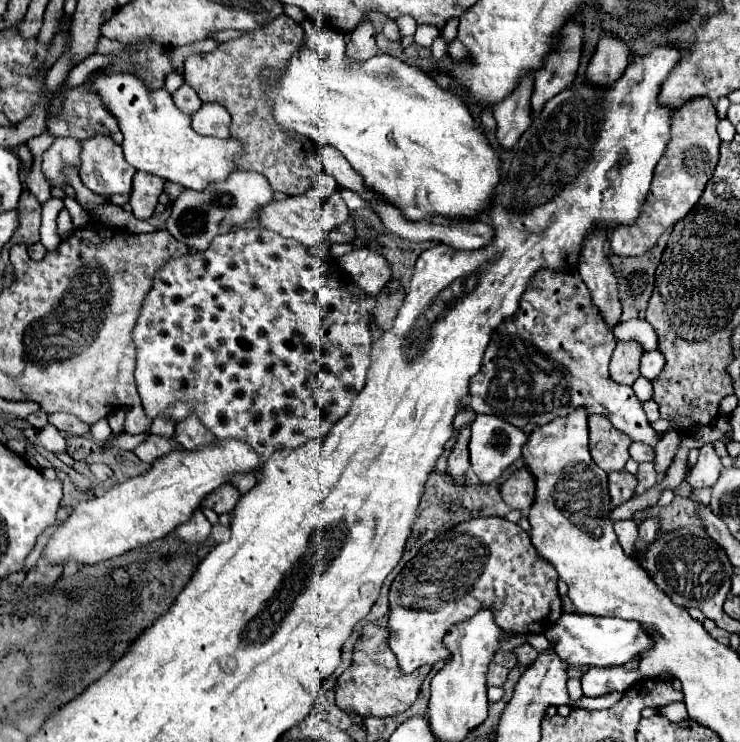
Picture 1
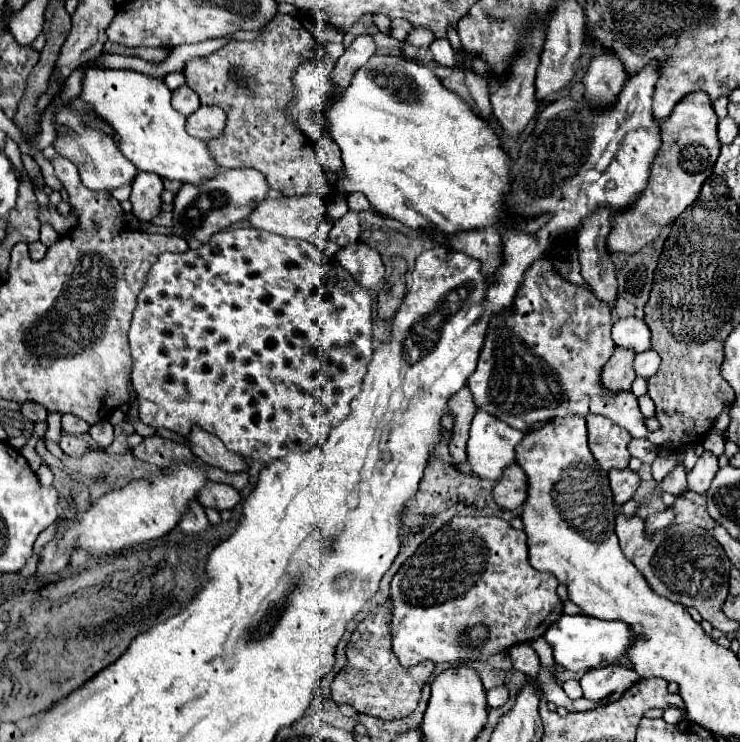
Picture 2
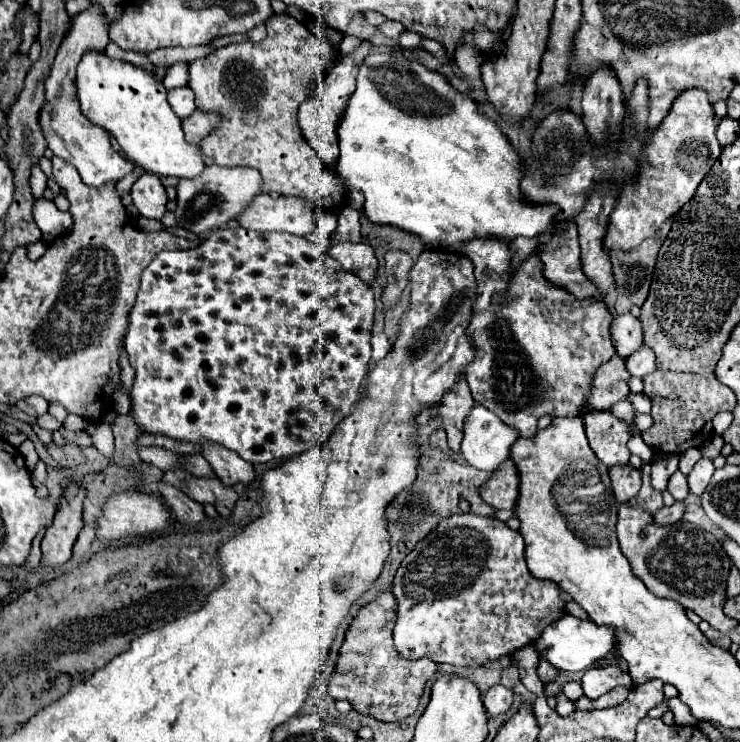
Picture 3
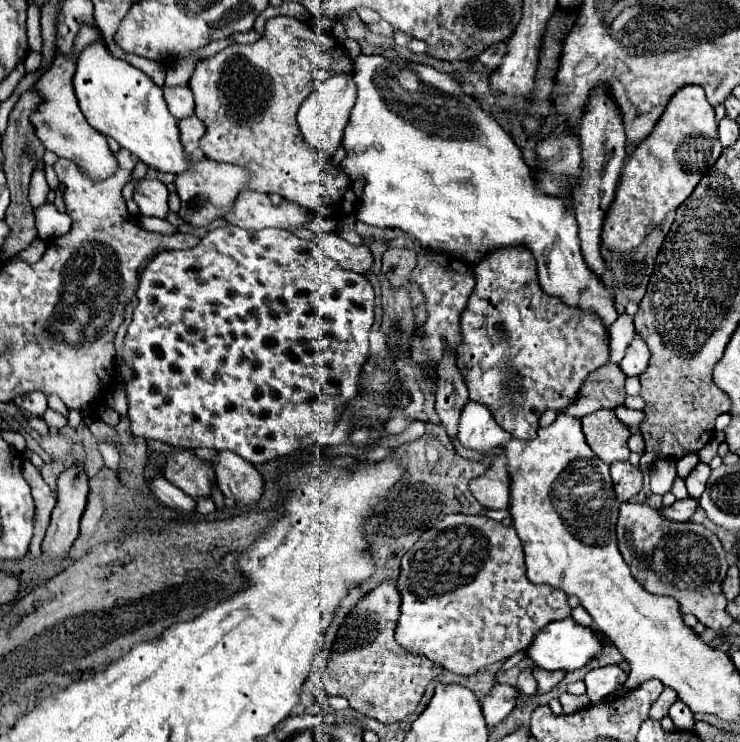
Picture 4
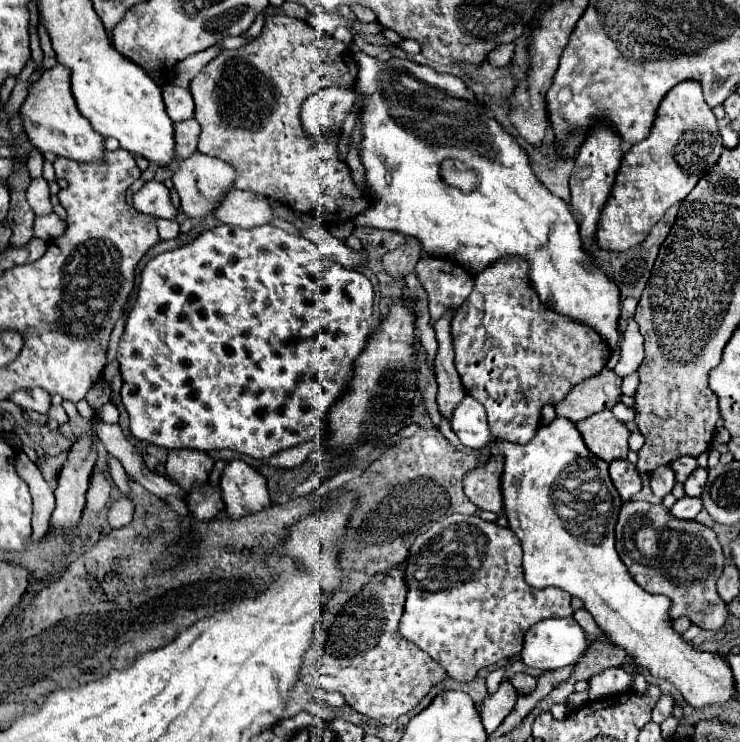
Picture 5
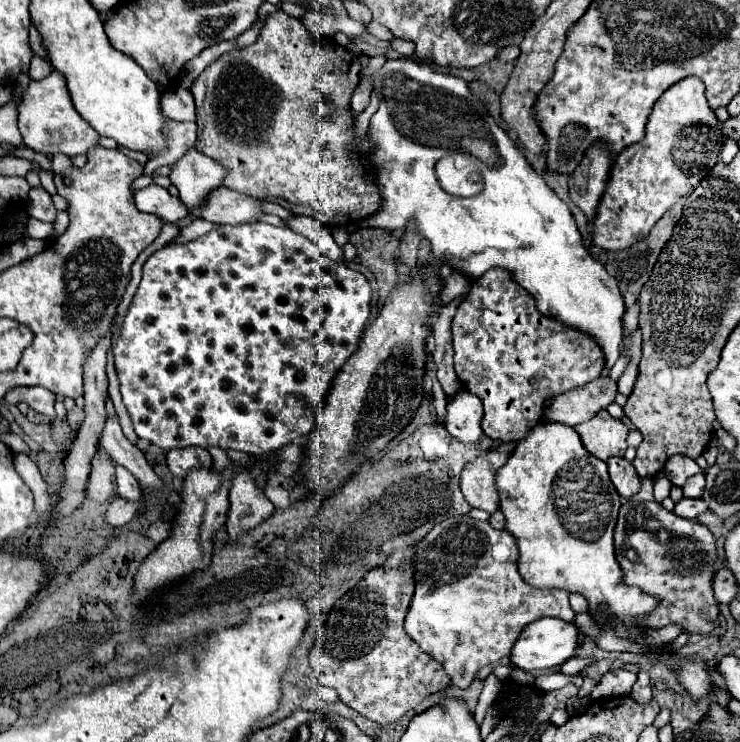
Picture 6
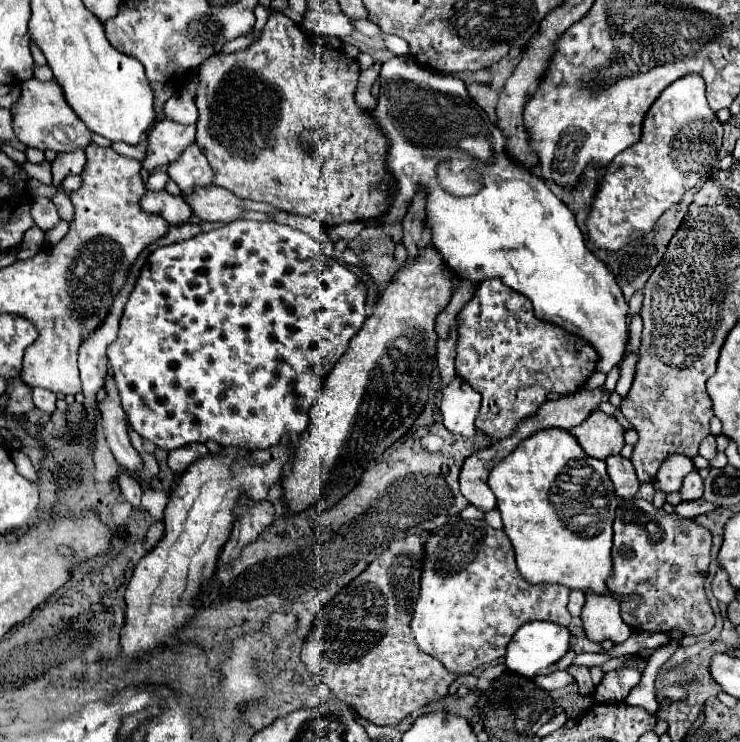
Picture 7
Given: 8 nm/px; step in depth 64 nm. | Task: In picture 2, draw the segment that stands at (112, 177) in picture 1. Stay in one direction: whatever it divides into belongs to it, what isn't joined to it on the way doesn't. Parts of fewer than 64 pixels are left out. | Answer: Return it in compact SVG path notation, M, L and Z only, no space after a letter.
M80 132L80 136L58 136L54 142L54 148L60 148L60 152L64 152L64 158L68 158L76 164L82 182L90 190L112 192L116 188L130 184L136 176L134 164L124 158L124 154L118 150L116 142L112 140L112 136L108 136L104 132Z

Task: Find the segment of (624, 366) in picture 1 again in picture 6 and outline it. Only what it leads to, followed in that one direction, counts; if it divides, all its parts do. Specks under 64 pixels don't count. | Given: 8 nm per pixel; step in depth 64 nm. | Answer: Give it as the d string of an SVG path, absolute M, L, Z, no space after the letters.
M600 376L584 386L576 386L570 392L564 392L564 396L558 396L552 400L550 410L546 412L546 422L564 422L570 426L576 426L580 422L590 420L614 402L618 394L618 384L610 376Z

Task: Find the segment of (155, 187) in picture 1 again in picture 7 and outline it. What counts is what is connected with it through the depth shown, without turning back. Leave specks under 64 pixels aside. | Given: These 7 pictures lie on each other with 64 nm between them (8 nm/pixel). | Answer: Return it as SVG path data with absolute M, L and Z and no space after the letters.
M146 190L146 194L140 198L140 206L150 214L162 216L170 226L178 226L192 216L192 210L182 196L172 196L166 190Z

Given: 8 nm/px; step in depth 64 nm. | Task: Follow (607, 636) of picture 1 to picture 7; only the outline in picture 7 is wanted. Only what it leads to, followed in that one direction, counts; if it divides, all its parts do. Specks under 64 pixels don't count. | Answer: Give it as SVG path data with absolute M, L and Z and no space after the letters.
M544 620L528 622L512 636L512 642L508 644L508 654L506 654L506 666L516 674L534 678L538 672L556 664L570 650L570 638L572 638L572 632L566 626L544 622Z

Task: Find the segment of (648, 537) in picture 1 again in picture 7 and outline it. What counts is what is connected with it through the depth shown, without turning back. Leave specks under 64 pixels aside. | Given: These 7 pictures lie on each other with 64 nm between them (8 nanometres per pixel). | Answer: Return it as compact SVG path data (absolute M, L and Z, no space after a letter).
M700 498L700 500L692 500L692 502L680 502L680 504L674 508L674 512L676 512L678 516L682 516L682 518L696 518L696 516L700 516L700 514L706 514L706 512L714 510L714 508L716 508L716 504L706 502L704 498Z

